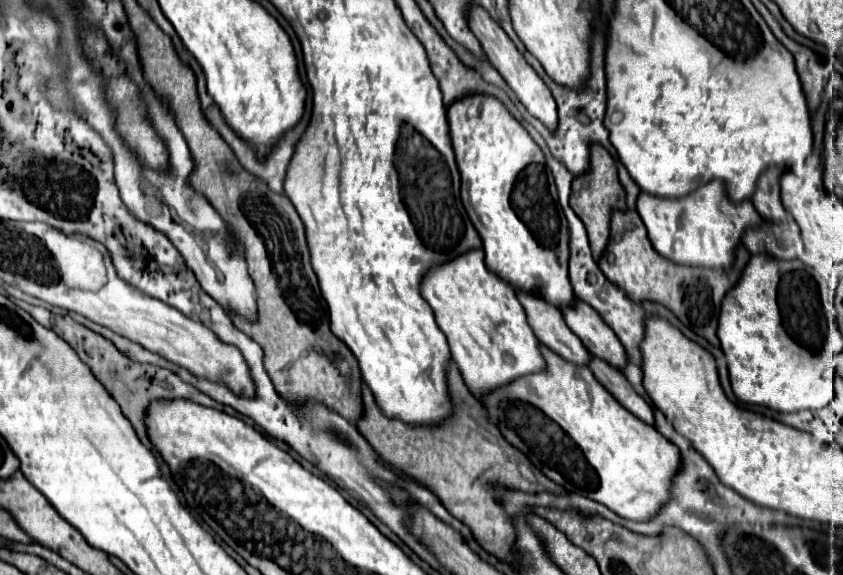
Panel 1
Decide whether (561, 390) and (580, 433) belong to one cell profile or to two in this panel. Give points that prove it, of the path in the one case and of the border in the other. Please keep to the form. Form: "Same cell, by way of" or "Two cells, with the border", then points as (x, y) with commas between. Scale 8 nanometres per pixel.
Same cell, by way of (577, 433)

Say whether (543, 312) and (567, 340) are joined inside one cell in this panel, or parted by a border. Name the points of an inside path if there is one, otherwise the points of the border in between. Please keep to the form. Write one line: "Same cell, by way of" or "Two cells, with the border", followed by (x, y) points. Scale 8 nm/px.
Same cell, by way of (557, 328)

